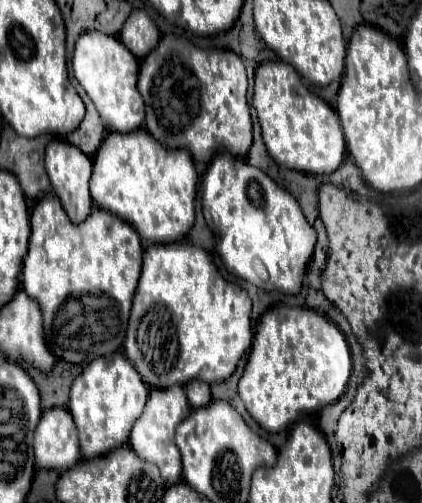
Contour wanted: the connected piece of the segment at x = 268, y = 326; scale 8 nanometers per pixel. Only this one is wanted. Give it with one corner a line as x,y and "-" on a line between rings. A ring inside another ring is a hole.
270,308
257,326
239,394
253,420
275,434
291,426
299,412
321,410
337,402
351,376
349,346
339,328
309,308

